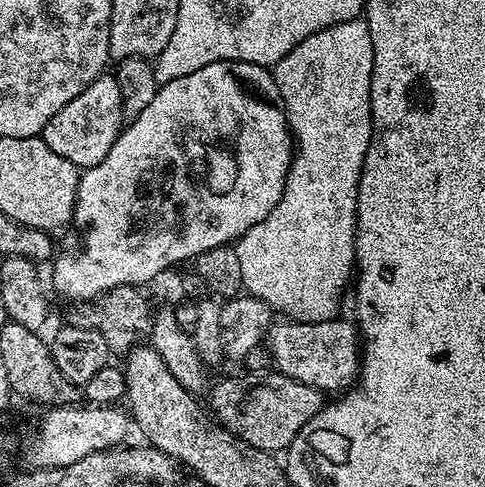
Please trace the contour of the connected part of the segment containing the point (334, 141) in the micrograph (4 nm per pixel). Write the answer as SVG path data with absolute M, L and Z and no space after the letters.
M358 19L356 21L348 21L347 23L335 23L331 27L327 27L323 31L319 31L315 35L311 35L307 39L303 39L303 43L299 43L291 52L287 55L283 55L283 59L279 59L276 65L271 69L273 75L273 85L275 89L281 92L281 98L279 98L280 104L283 106L287 120L289 122L289 132L293 134L295 138L295 152L293 154L293 163L289 167L289 174L285 180L285 190L283 195L279 199L279 203L275 203L275 207L271 207L271 211L267 215L267 219L263 219L259 223L255 223L255 227L251 227L243 236L237 238L235 242L235 248L239 255L239 271L243 271L243 279L241 280L242 286L247 290L248 296L257 297L262 301L264 305L269 306L270 310L276 311L277 309L281 313L286 313L286 318L293 321L332 321L338 316L337 308L341 305L341 292L345 289L345 284L350 284L351 274L355 269L355 239L357 238L357 196L359 195L359 179L361 178L361 172L363 171L363 163L365 162L365 156L367 155L367 147L371 143L373 138L373 112L371 111L371 75L373 74L373 44L371 43L371 31L369 25L364 19Z

